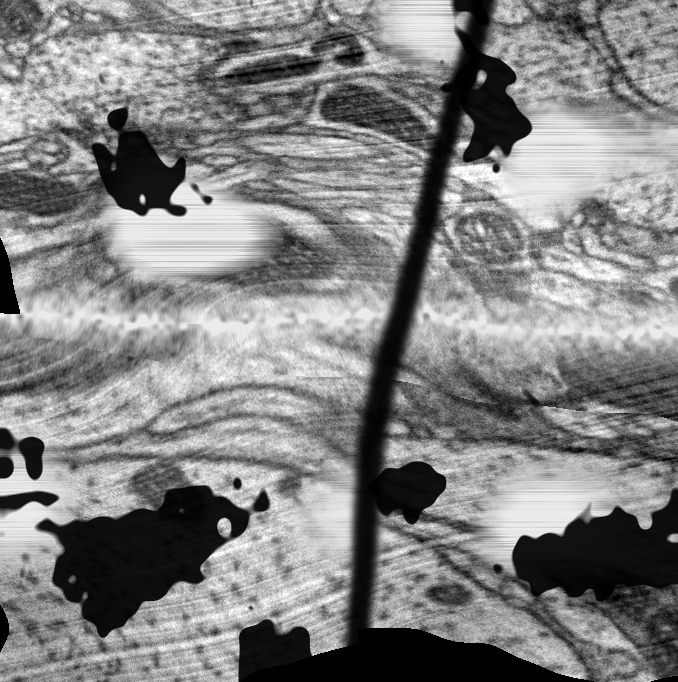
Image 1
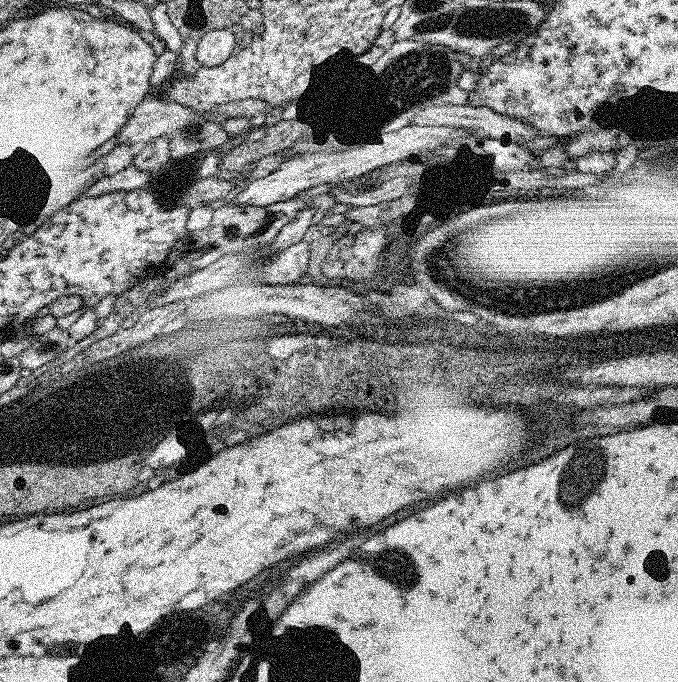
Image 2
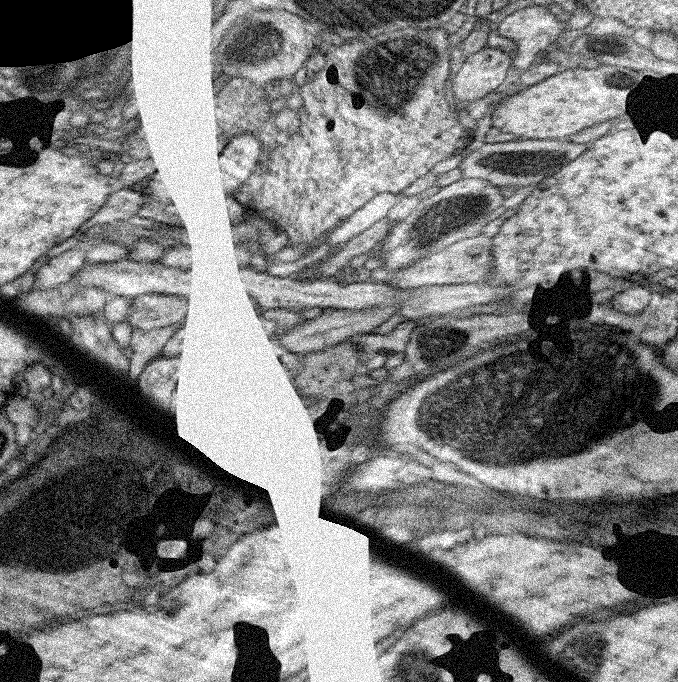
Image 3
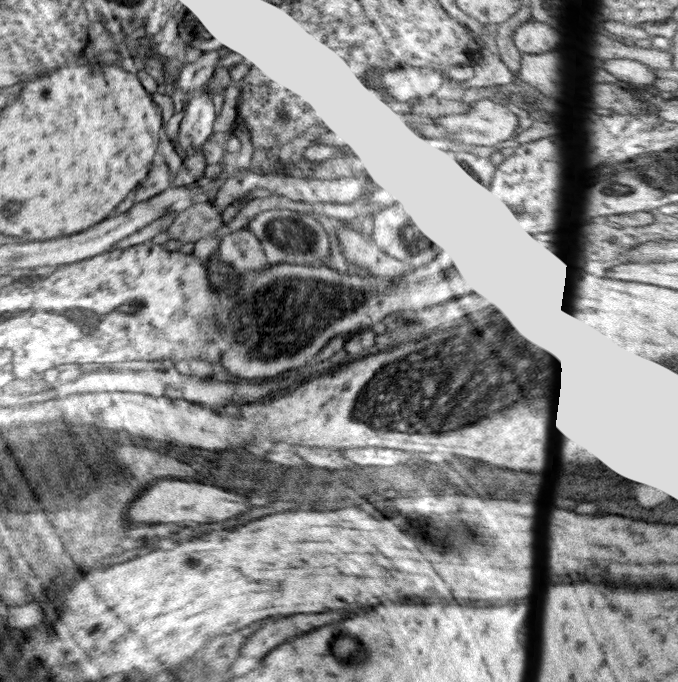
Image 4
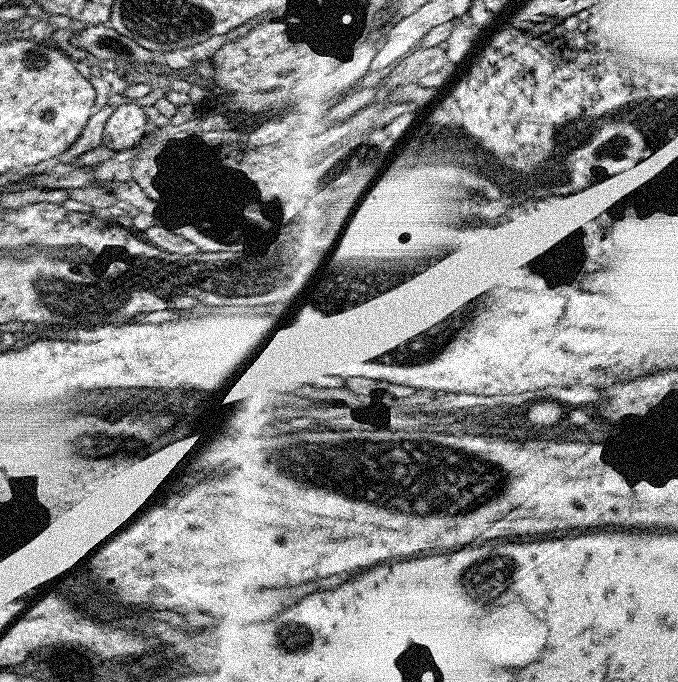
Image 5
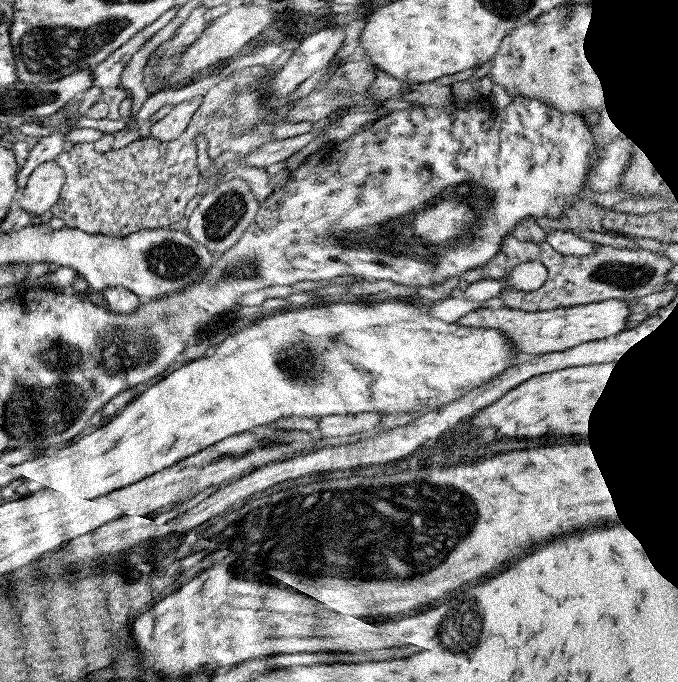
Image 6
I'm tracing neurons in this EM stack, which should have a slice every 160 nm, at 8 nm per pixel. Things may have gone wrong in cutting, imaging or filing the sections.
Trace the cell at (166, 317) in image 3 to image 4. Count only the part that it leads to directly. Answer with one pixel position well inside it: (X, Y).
(194, 222)

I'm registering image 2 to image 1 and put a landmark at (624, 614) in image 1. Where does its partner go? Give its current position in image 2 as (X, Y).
(170, 671)

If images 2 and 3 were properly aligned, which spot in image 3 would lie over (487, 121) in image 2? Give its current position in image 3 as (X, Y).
(529, 259)

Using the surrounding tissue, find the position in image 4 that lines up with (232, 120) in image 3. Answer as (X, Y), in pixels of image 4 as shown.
(199, 72)

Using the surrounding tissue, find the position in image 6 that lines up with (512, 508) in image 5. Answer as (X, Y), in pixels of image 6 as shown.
(472, 541)

